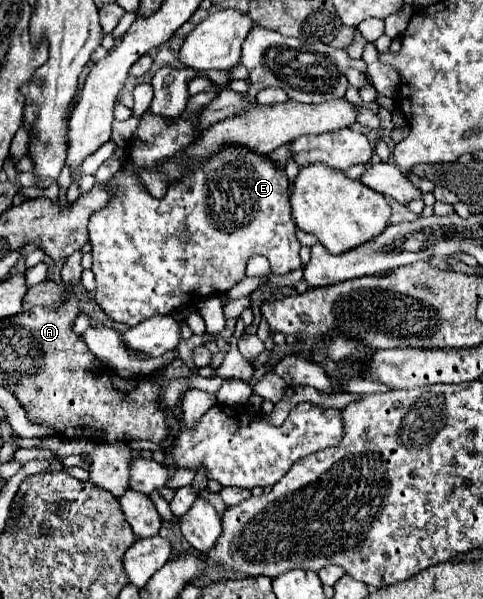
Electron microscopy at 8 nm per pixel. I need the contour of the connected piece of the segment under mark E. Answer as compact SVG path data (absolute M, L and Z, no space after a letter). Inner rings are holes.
M146 111L132 137L130 161L118 171L118 183L126 183L124 191L118 191L110 207L98 211L88 225L94 257L92 273L96 275L96 303L110 319L130 327L154 315L168 315L184 303L230 291L246 277L246 263L252 255L264 255L274 275L286 275L302 267L298 257L300 243L294 233L296 225L290 213L286 173L264 155L250 155L250 151L218 151L202 171L194 171L190 179L174 183L164 199L150 199L134 179L126 179L126 167L154 167L158 159L168 159L174 151L186 147L186 143L194 143L198 135L194 131L194 119L198 119L198 113L188 121L176 119L170 123Z

